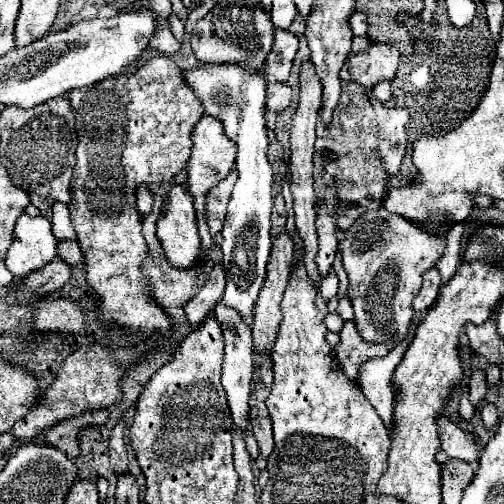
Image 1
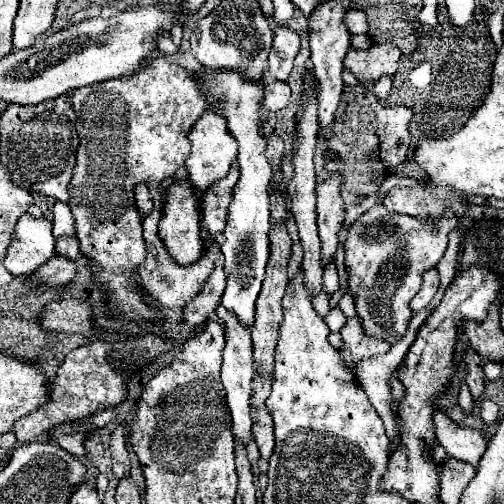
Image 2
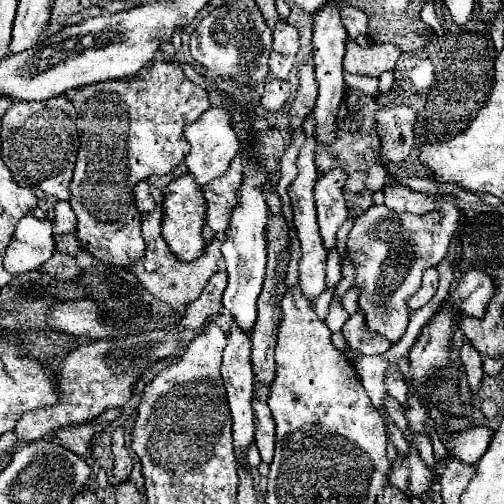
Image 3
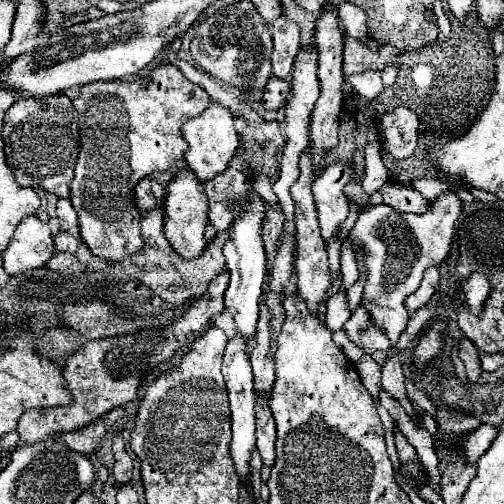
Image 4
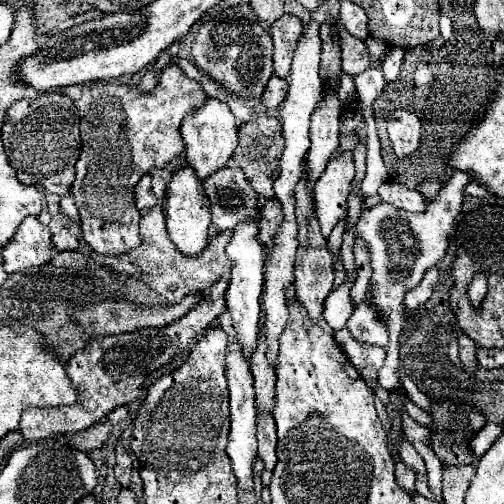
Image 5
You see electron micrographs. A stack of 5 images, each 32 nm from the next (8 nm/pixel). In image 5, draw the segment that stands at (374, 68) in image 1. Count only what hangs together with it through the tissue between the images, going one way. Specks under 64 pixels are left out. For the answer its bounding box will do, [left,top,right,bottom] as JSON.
[338,26,370,74]

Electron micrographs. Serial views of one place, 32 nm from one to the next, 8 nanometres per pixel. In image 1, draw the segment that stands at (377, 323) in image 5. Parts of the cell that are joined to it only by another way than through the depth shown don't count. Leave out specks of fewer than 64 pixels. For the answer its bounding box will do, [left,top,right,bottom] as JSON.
[334,320,388,380]

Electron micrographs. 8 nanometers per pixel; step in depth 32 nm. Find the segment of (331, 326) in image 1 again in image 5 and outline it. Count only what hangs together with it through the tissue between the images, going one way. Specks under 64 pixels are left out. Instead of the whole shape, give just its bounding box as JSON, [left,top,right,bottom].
[324,280,354,330]

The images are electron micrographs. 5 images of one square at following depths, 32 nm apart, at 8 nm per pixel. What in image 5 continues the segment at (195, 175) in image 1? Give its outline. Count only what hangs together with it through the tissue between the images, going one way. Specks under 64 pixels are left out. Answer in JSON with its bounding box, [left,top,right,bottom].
[182,98,238,178]

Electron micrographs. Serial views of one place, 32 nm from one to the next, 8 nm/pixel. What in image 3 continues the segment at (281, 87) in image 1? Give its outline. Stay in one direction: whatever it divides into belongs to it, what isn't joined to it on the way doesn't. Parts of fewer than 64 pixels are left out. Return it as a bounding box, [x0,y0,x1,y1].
[262,78,290,112]

